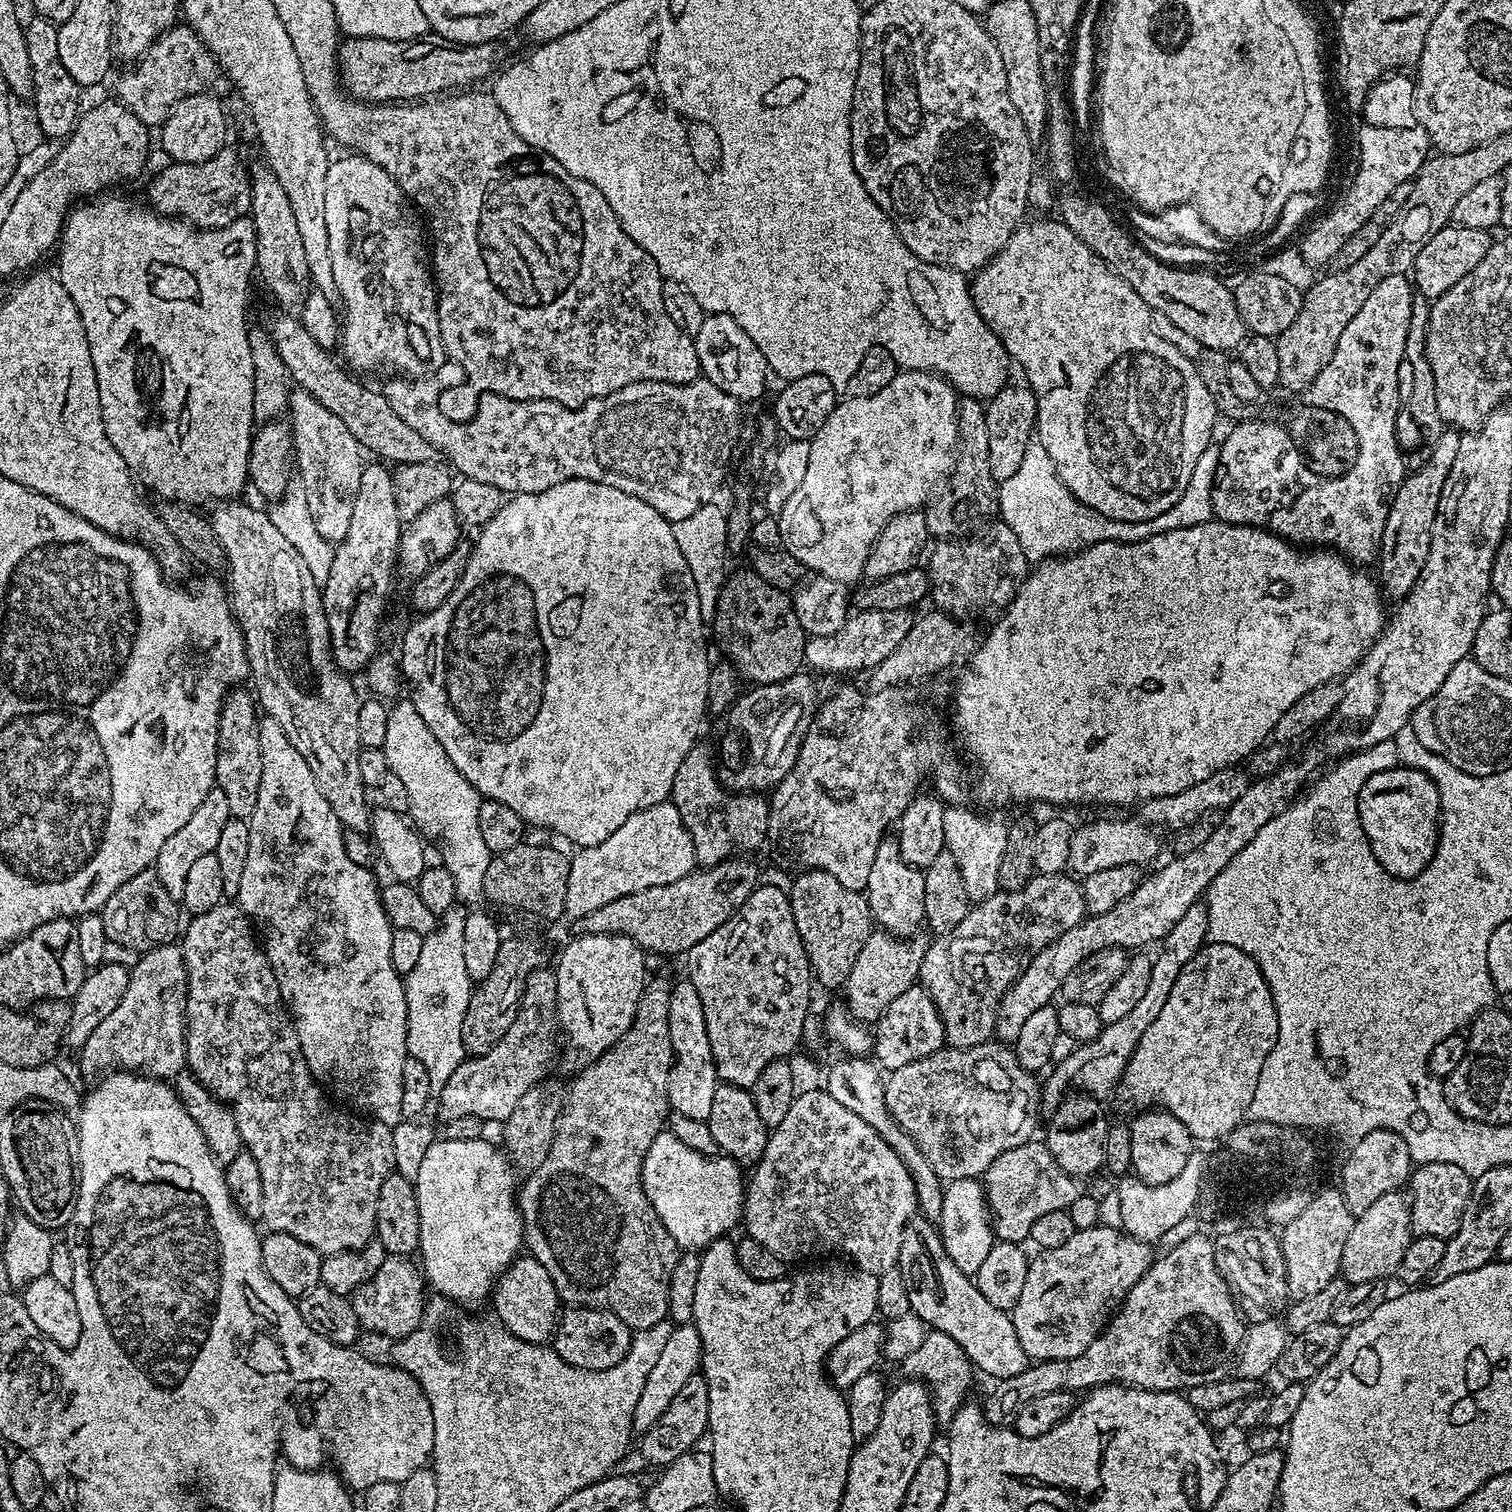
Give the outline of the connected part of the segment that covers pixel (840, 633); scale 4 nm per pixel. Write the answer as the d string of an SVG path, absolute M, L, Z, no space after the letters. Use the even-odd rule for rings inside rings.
M907 608L902 610L882 610L881 612L857 611L855 614L849 615L847 622L834 634L829 636L808 636L804 642L804 664L807 667L812 667L813 670L811 669L811 671L813 673L860 672L863 668L873 670L878 667L884 658L888 658L893 653L894 648L902 642L906 634L909 633L913 621L913 613Z

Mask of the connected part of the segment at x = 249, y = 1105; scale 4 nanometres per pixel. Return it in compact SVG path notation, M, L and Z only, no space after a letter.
M222 902L214 906L214 910L206 910L206 914L193 916L187 922L188 929L184 932L184 944L182 943L184 965L188 975L188 997L184 1011L186 1050L188 1051L186 1064L208 1090L232 1107L245 1149L258 1162L258 1174L262 1174L262 1214L260 1215L262 1224L265 1224L265 1229L290 1234L298 1238L298 1242L306 1242L306 1246L310 1246L315 1252L324 1256L332 1256L336 1252L356 1252L359 1248L364 1248L376 1235L378 1190L382 1190L382 1182L386 1182L386 1178L395 1169L392 1128L348 1110L339 1112L335 1108L337 1105L330 1099L329 1093L316 1083L316 1079L312 1077L312 1071L308 1068L306 1058L302 1054L296 1026L280 993L274 970L266 958L261 941L252 933L253 921L241 910L239 903Z

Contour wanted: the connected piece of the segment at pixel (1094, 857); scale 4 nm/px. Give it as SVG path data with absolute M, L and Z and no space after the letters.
M1141 819L1137 820L1096 820L1094 822L1090 822L1084 825L1082 828L1077 827L1071 836L1070 840L1070 858L1068 859L1068 868L1079 877L1089 876L1090 874L1094 874L1095 871L1099 870L1108 870L1113 866L1122 866L1122 865L1130 865L1135 864L1137 866L1145 866L1144 864L1152 861L1160 852L1160 840L1158 838L1159 833L1151 826L1148 825L1145 821Z

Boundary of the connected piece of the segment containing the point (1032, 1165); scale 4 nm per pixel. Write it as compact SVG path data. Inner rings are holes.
M1033 1138L1027 1144L1014 1146L1006 1154L998 1154L984 1171L982 1183L988 1200L988 1215L992 1218L992 1231L997 1241L1020 1244L1028 1240L1030 1226L1042 1218L1042 1214L1063 1212L1082 1195L1077 1177L1066 1174L1048 1152L1047 1143Z

